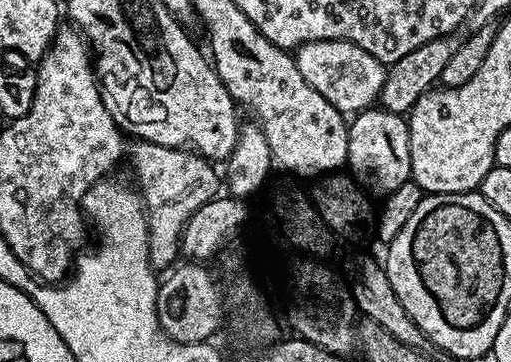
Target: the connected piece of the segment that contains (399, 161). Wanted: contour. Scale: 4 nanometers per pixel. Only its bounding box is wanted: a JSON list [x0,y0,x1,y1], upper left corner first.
[346,106,411,198]

